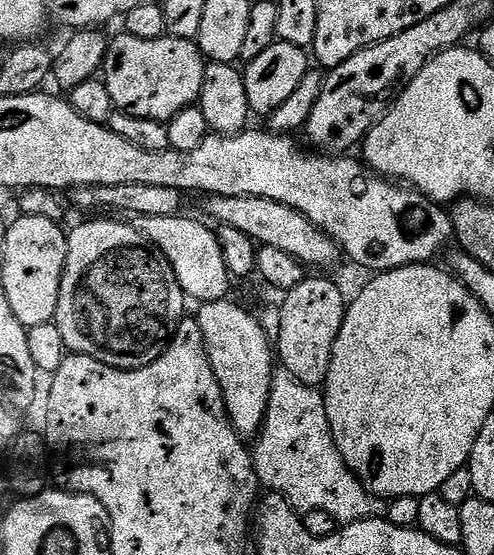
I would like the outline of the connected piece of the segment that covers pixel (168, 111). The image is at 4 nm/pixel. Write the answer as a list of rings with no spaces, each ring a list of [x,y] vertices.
[[[128,34],[120,35],[112,37],[108,55],[111,63],[103,72],[103,79],[107,90],[111,90],[113,107],[116,111],[126,112],[127,115],[135,118],[168,122],[173,120],[184,108],[192,108],[200,101],[201,91],[205,85],[205,65],[207,61],[201,55],[201,50],[194,41],[180,40],[171,35],[154,40],[135,38]]]

